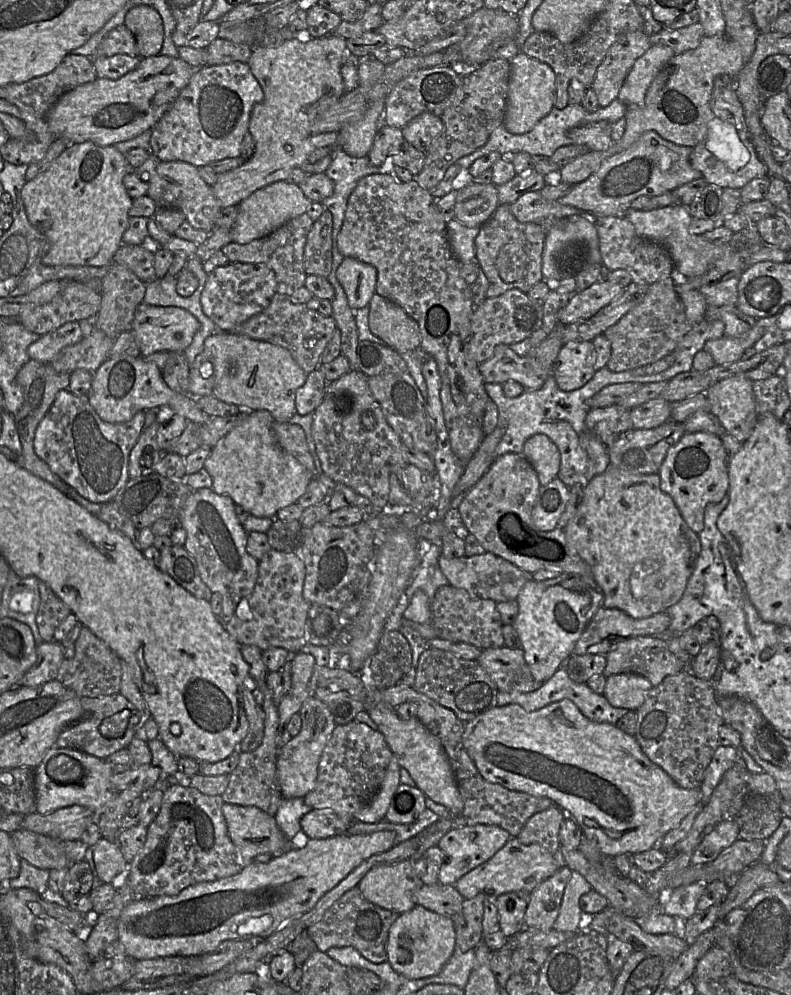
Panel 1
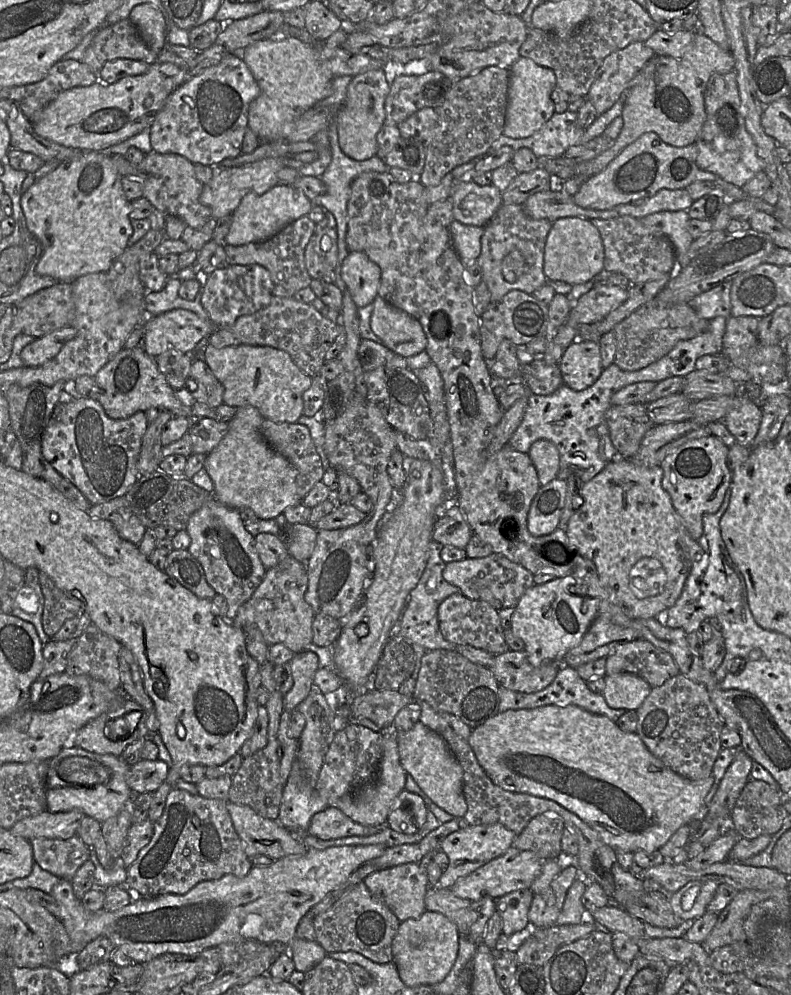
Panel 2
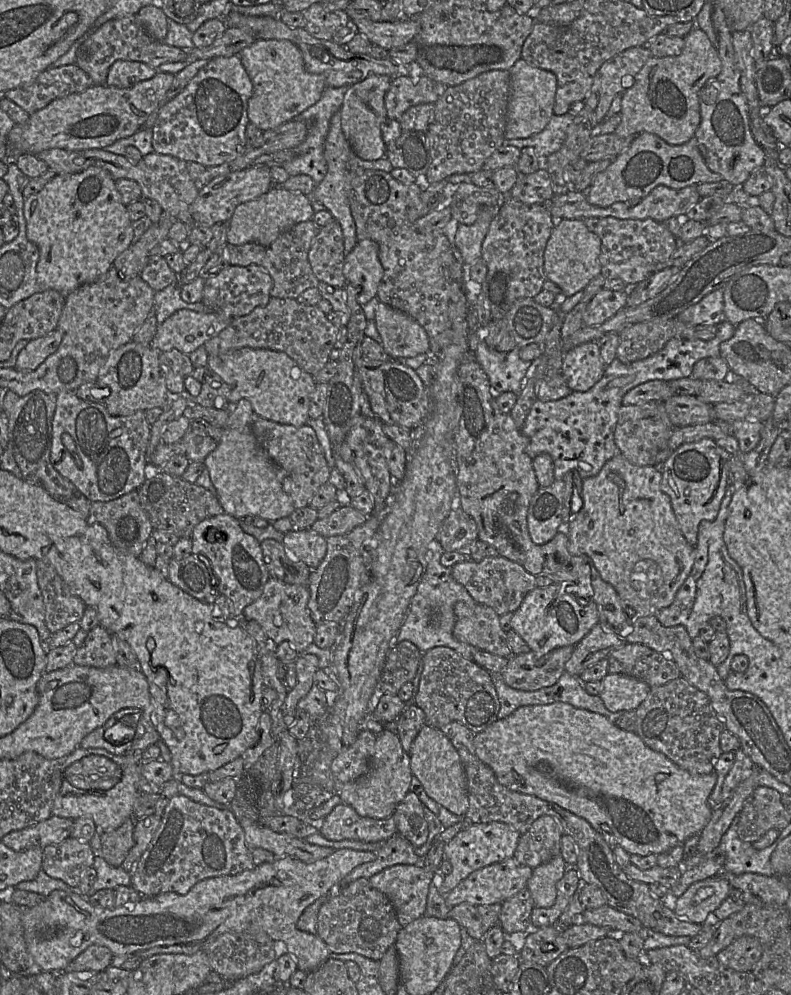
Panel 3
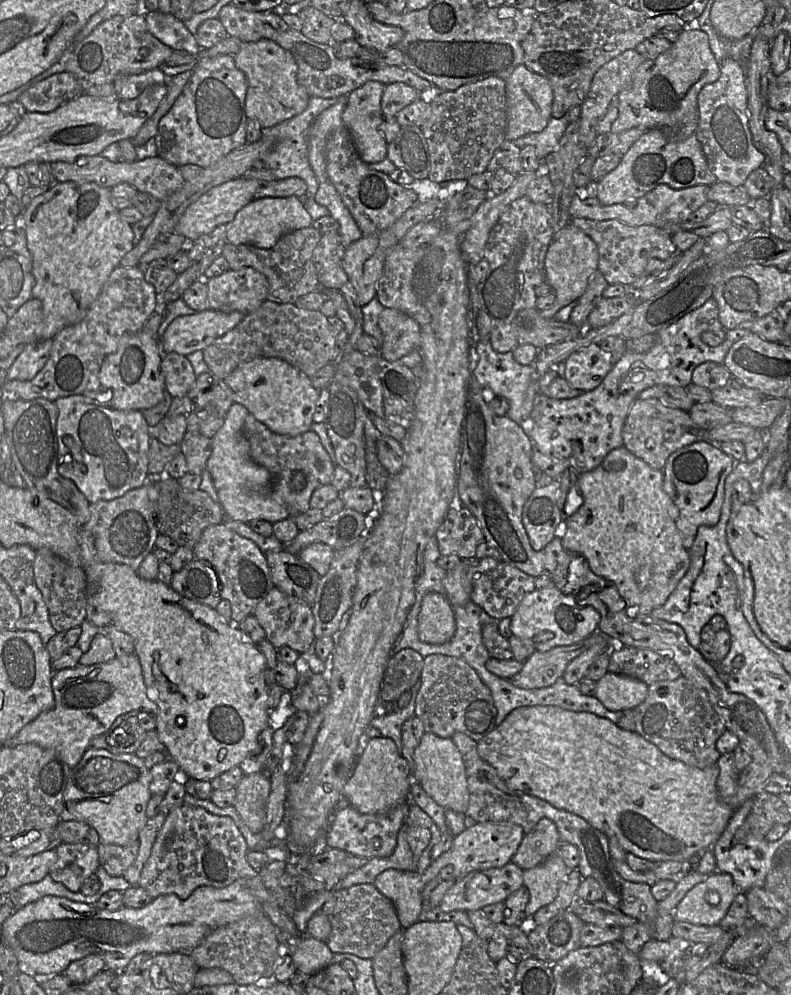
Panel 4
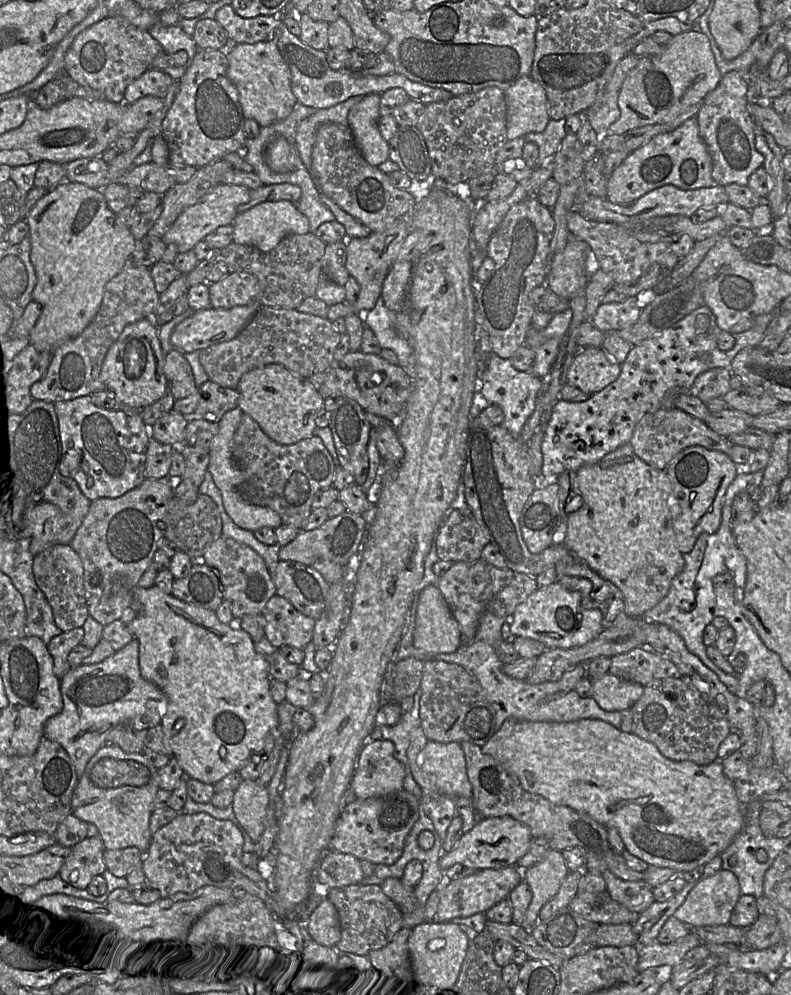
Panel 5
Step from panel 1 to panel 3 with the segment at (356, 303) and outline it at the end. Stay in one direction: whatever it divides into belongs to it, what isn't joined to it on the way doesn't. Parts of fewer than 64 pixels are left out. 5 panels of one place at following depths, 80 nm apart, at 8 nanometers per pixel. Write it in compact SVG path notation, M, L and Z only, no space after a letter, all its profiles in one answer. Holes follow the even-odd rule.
M370 239L357 242L345 256L343 274L347 283L354 287L356 299L361 306L377 296L384 275L378 244Z

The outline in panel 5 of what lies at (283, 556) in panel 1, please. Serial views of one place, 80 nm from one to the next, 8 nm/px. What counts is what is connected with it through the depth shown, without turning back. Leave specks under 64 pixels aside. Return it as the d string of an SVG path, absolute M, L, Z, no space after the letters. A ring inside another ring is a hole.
M275 594L262 611L265 637L278 650L291 646L304 650L313 638L315 619L299 612L287 599Z

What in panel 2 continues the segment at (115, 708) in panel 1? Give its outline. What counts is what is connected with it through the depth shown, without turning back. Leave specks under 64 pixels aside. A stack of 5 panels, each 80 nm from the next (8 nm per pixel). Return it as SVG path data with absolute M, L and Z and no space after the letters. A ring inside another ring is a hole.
M127 699L123 703L123 705L120 706L119 708L110 710L110 711L100 715L99 717L91 720L85 726L83 726L81 729L79 729L73 735L71 744L73 744L74 746L77 746L77 747L80 747L86 751L89 751L89 752L95 752L97 754L111 754L116 757L119 757L127 746L129 746L130 744L132 744L134 741L137 740L136 733L135 733L137 730L137 725L136 725L136 728L134 729L134 731L123 740L108 739L104 735L104 728L109 721L115 720L120 717L124 717L126 714L128 714L130 712L135 712L135 711L141 712L141 711L143 711L143 709L140 705L135 703L133 700Z

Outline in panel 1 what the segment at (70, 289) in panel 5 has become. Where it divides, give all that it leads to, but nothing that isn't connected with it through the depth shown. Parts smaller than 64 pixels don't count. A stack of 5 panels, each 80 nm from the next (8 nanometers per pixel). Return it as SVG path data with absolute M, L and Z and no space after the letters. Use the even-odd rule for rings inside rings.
M93 142L69 144L65 150L56 158L50 167L44 172L39 173L34 179L27 181L21 191L24 208L29 222L43 233L50 242L50 249L43 257L42 263L46 266L110 266L113 256L123 244L123 234L129 226L129 210L133 199L128 195L123 185L124 176L130 171L125 154L118 151L115 146L98 146Z

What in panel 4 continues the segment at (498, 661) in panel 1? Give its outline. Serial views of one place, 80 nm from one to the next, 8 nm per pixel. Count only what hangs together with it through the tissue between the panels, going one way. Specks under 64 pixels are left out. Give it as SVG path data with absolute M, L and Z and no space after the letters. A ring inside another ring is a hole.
M597 630L589 637L575 644L566 645L566 646L557 646L545 652L535 651L530 657L528 657L523 662L522 669L517 674L515 674L511 679L508 680L510 680L510 682L514 686L522 689L537 689L537 688L548 687L553 683L555 683L559 677L563 676L563 673L567 665L574 658L579 656L582 652L584 652L594 644L609 646L609 650L611 651L610 638L600 633Z

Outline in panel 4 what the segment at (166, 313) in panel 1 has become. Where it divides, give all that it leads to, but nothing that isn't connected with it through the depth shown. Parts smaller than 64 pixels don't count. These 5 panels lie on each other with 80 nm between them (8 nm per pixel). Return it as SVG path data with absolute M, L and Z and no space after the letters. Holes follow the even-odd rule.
M211 309L178 316L160 338L160 349L162 353L176 352L184 356L203 351L233 329L244 316L238 311L224 313Z

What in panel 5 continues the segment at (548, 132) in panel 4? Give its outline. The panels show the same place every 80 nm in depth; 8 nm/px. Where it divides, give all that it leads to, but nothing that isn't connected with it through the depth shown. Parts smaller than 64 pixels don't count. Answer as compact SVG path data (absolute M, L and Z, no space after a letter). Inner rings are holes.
M550 119L544 131L524 135L523 138L526 142L533 142L538 147L539 155L536 160L536 167L548 163L558 151L563 138L566 136L565 122L566 119Z

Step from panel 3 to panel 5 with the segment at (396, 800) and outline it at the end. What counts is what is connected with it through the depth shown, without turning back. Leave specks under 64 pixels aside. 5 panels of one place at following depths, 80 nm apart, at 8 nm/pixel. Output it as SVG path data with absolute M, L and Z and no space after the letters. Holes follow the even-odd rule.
M388 740L363 746L350 783L357 799L381 797L403 789L405 769L394 757L394 750Z

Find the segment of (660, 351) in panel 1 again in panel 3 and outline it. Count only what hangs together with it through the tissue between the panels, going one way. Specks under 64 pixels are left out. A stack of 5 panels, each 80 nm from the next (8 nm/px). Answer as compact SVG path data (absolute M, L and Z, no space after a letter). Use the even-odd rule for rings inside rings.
M677 318L640 322L619 333L616 358L630 364L657 353L672 338L707 341L713 339L716 333L716 325L692 325Z

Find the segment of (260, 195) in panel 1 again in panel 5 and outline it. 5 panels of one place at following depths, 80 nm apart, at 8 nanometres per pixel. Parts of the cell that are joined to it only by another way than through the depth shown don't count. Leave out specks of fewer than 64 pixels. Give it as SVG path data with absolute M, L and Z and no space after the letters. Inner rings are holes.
M288 200L262 202L249 210L237 214L232 226L233 242L254 246L263 252L272 250L283 238L290 234L306 234L310 232L308 218L297 209L293 202Z

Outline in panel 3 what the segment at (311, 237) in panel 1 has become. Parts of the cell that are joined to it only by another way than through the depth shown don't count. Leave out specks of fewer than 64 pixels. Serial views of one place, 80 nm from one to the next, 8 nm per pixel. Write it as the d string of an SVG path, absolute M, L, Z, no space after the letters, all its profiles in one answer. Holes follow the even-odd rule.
M333 219L320 228L309 250L308 260L320 282L343 288L347 283L343 274L345 256L342 228Z

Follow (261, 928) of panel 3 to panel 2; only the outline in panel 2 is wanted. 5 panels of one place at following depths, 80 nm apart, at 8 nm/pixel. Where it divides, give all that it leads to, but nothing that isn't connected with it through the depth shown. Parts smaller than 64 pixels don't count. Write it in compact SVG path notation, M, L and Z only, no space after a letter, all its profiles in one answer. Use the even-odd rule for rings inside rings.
M379 844L333 846L325 849L309 847L303 855L286 856L274 860L267 866L254 865L249 873L242 877L227 874L217 880L201 881L183 895L163 894L153 898L134 897L131 903L114 912L86 910L81 900L74 895L71 882L67 879L60 879L50 894L60 907L59 920L69 936L69 944L56 944L54 941L54 952L57 959L74 957L89 942L104 936L133 962L144 964L162 954L194 955L226 942L258 940L264 944L281 942L286 945L293 958L295 969L305 973L320 963L327 956L327 952L317 941L297 937L296 929L300 920L326 894L345 883L357 868L363 863L381 856L386 848Z

